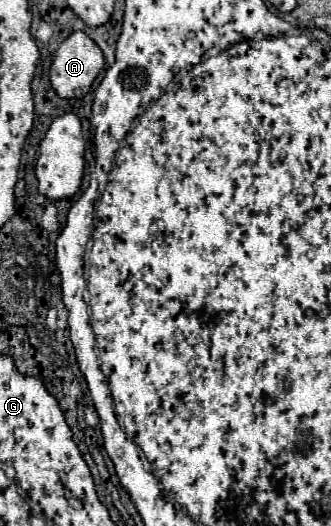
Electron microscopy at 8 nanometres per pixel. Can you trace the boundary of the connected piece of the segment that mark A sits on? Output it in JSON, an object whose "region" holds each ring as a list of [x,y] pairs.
{"region":[[[72,32],[56,50],[50,84],[60,98],[84,96],[104,68],[104,54],[84,32]]]}

